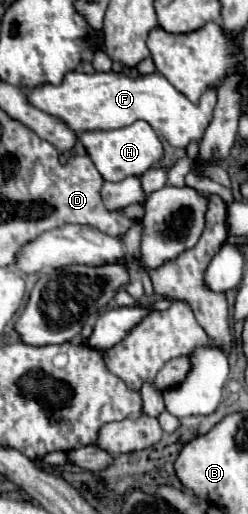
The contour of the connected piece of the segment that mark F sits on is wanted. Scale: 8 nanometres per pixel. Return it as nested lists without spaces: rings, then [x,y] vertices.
[[[70,71],[64,75],[60,85],[44,83],[28,91],[28,103],[42,109],[48,115],[54,115],[66,125],[80,133],[86,131],[100,131],[100,129],[120,129],[132,125],[138,119],[148,121],[160,137],[164,137],[172,147],[188,147],[192,141],[200,141],[206,127],[212,121],[212,113],[216,107],[216,91],[208,89],[198,105],[192,105],[182,93],[178,93],[166,77],[160,73],[152,75],[138,75],[132,79],[130,75],[122,73],[78,73]]]

